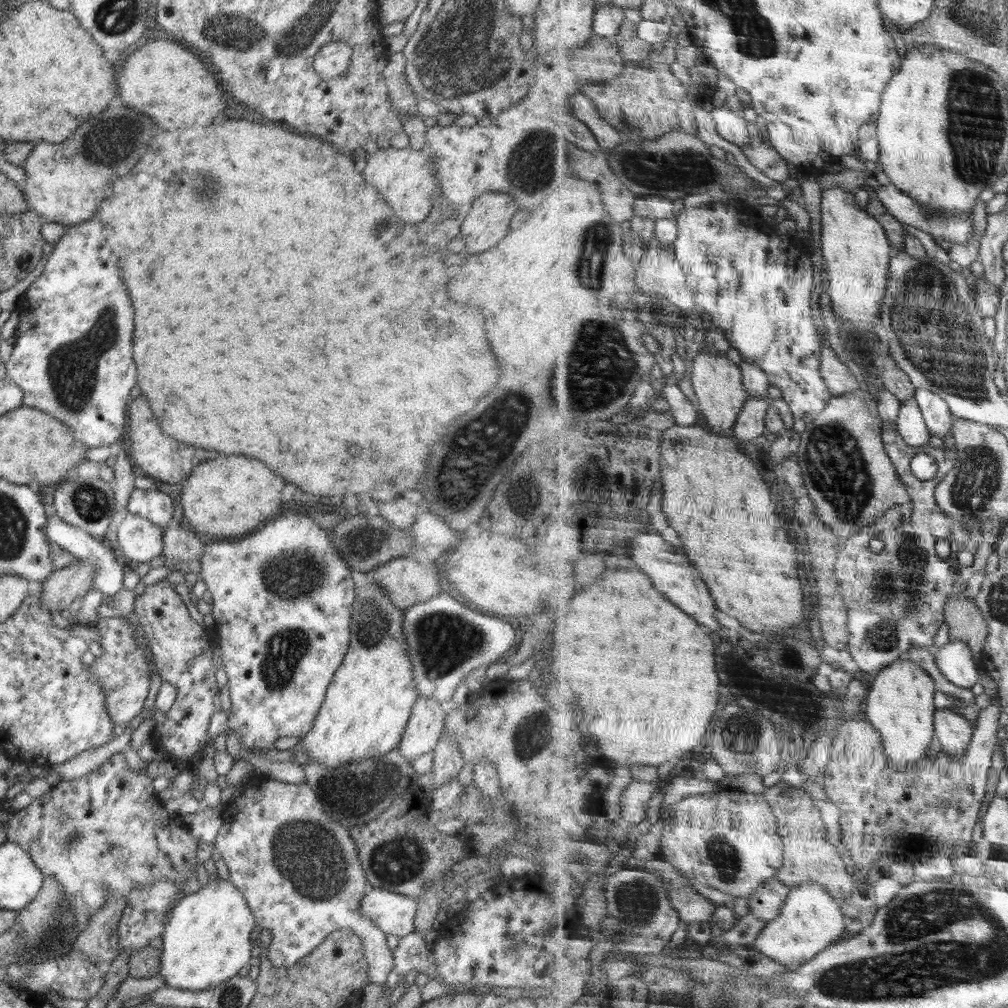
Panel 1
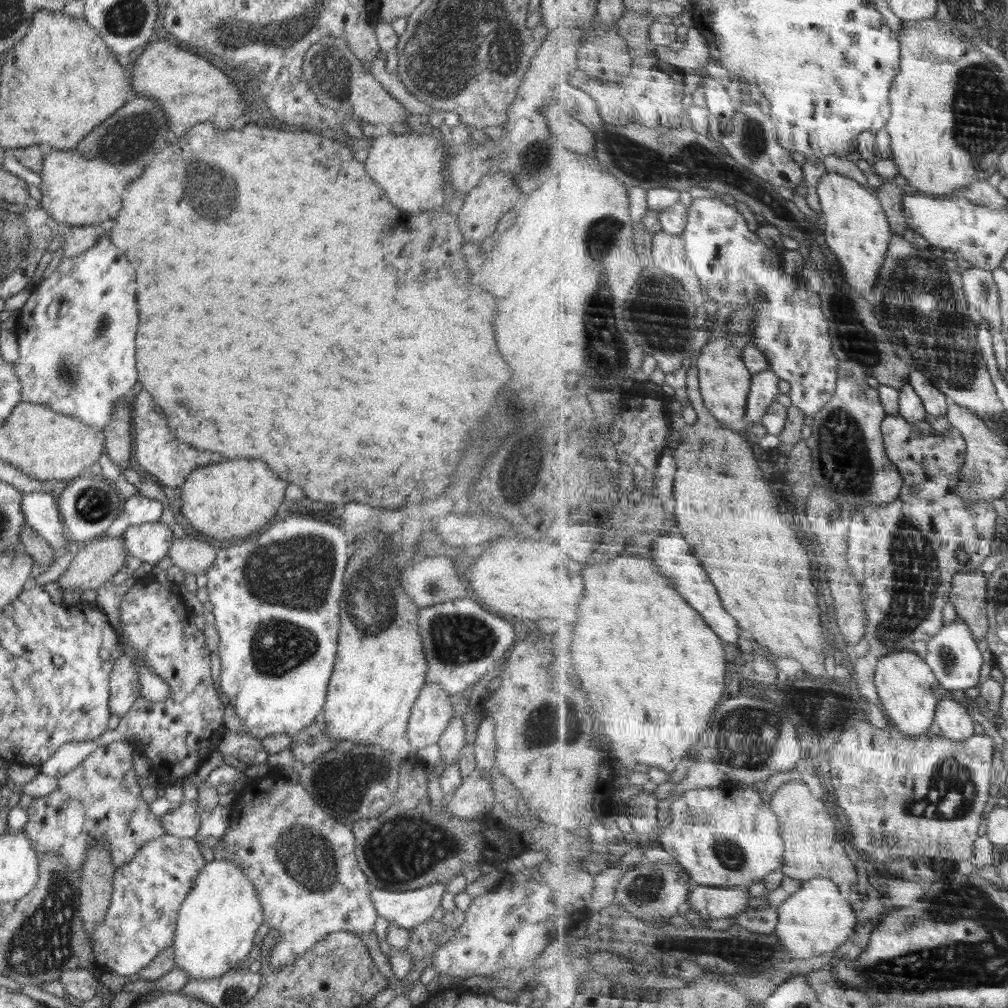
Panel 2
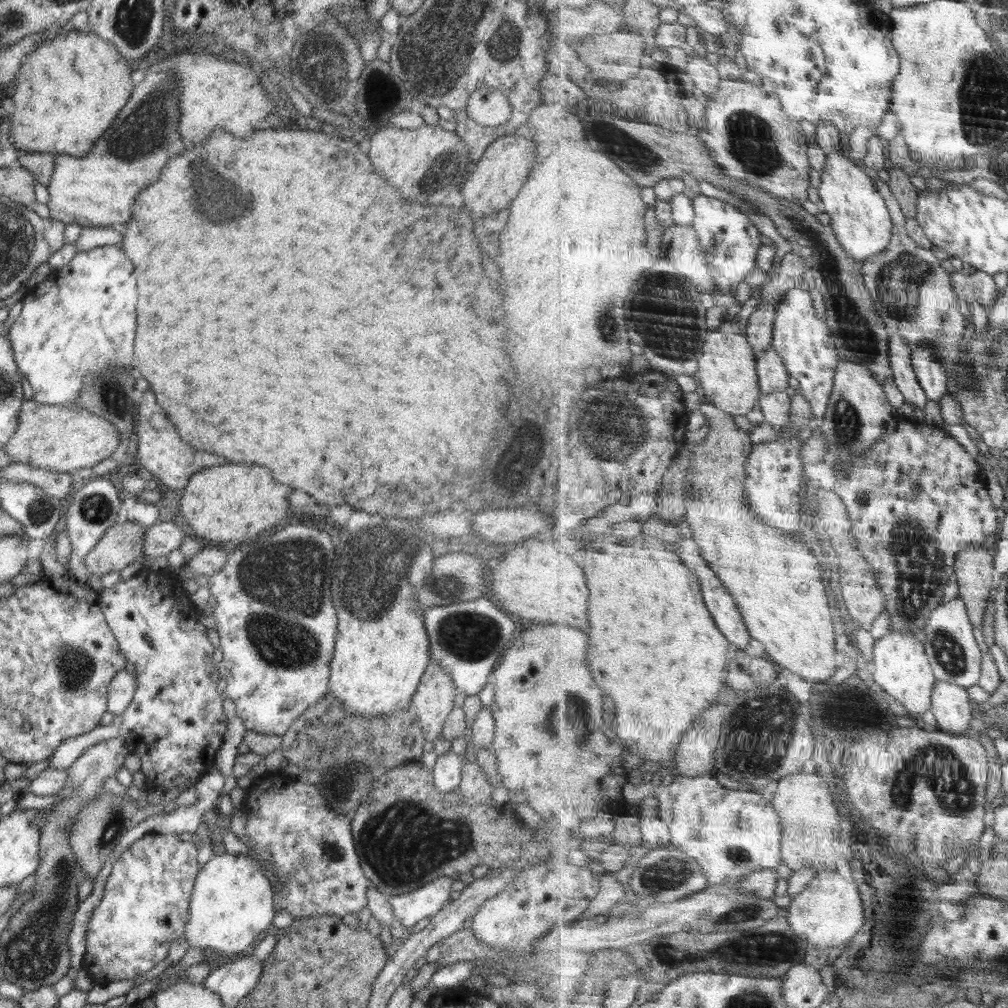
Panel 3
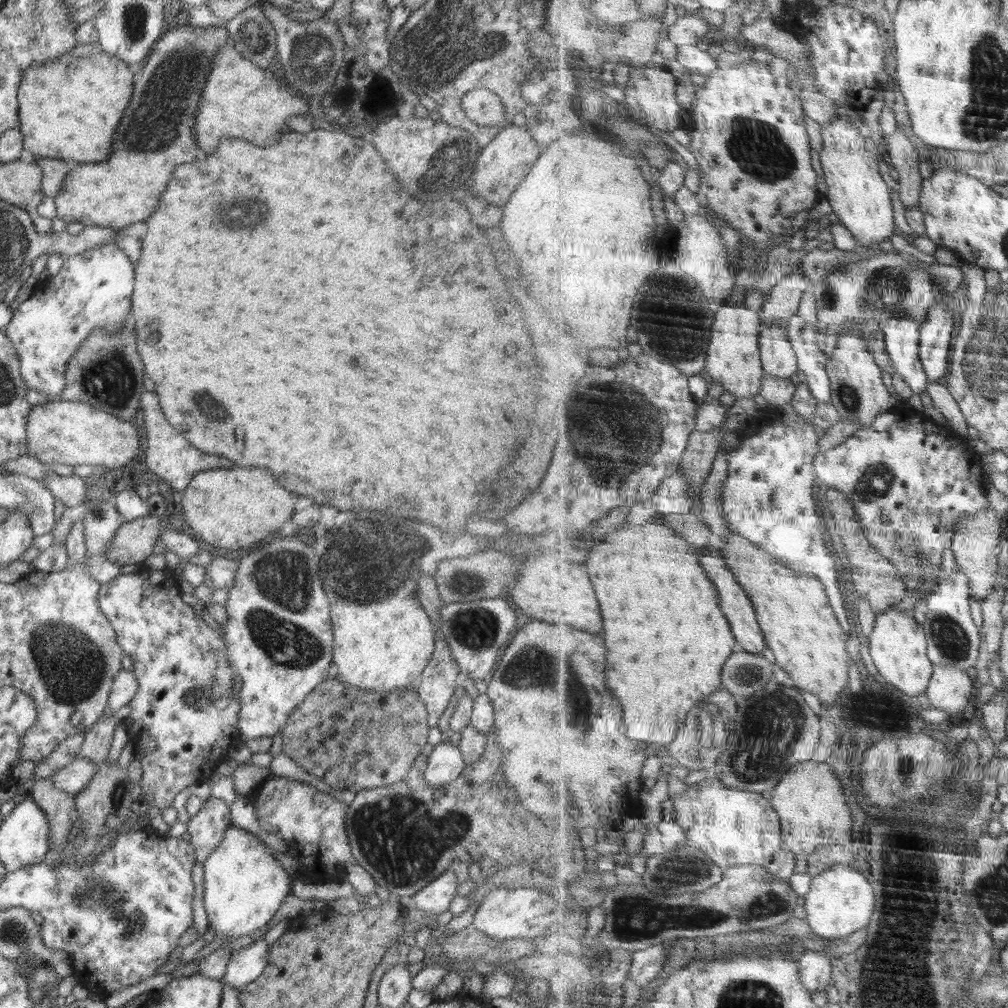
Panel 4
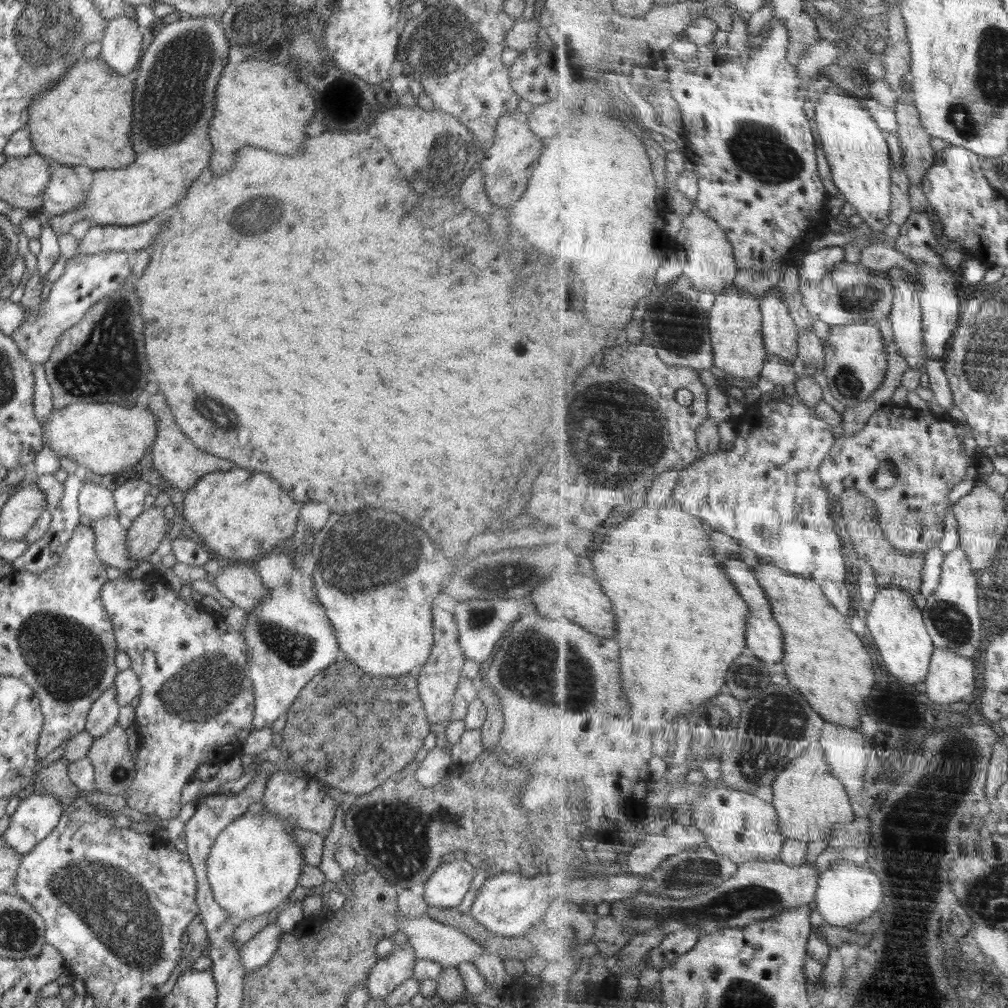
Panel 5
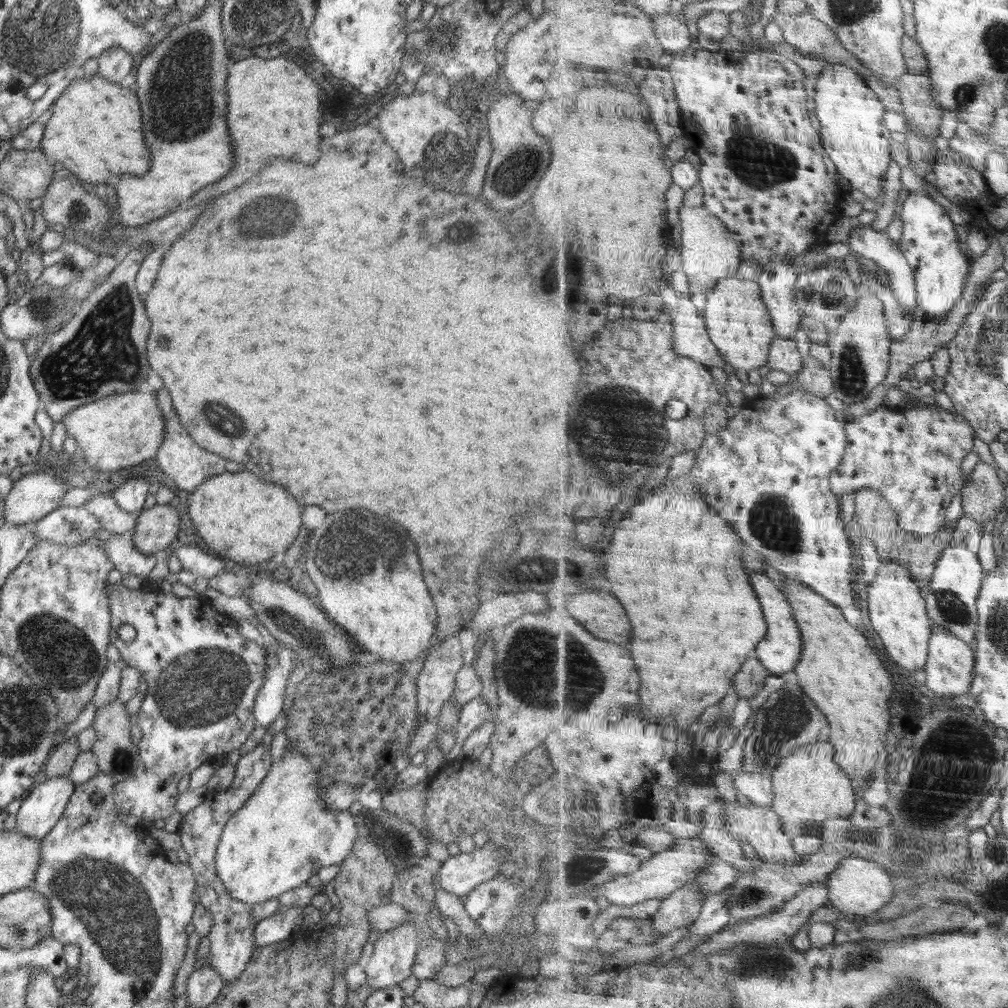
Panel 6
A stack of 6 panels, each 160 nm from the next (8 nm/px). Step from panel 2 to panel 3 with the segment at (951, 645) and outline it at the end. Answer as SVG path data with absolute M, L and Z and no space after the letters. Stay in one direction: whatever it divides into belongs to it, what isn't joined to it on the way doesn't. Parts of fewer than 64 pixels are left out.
M959 596L951 602L944 602L933 614L930 626L926 628L928 641L925 642L929 660L939 680L956 683L966 688L976 686L983 676L985 654L976 640L976 630L969 616L966 602Z

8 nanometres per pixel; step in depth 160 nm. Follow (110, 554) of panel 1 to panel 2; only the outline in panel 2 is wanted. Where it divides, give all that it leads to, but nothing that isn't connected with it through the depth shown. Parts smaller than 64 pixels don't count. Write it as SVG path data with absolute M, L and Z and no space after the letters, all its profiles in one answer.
M31 492L21 494L21 507L28 525L49 542L54 549L67 549L67 526L60 521L60 511L51 493Z

